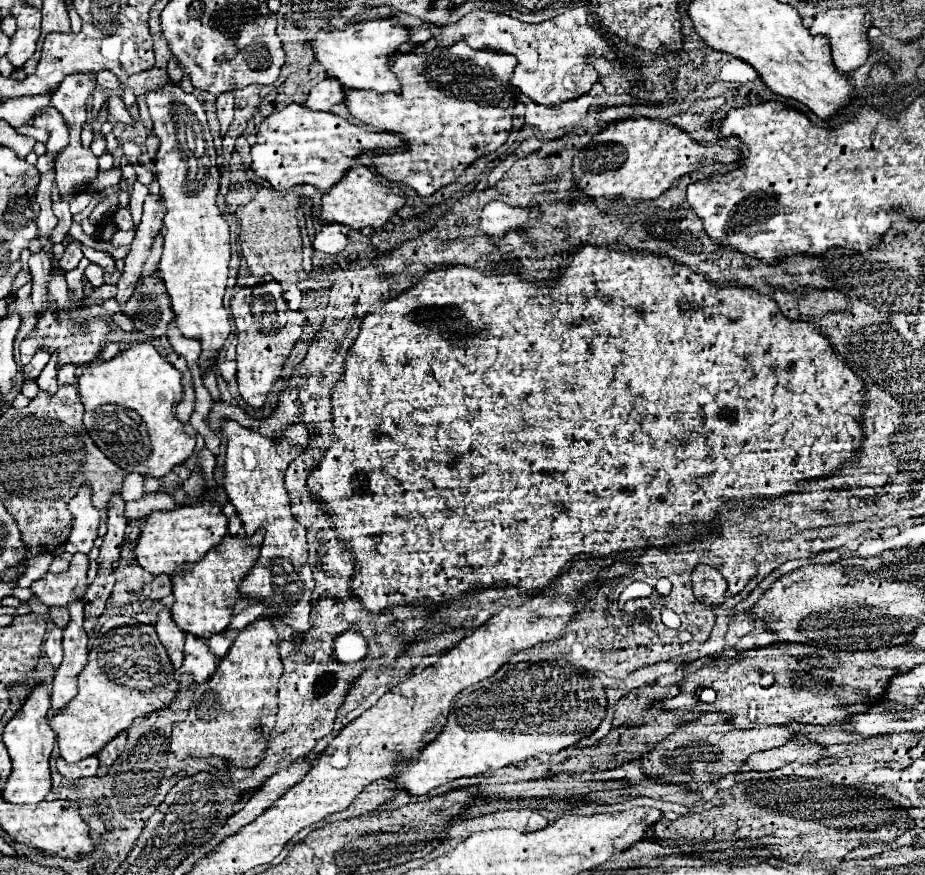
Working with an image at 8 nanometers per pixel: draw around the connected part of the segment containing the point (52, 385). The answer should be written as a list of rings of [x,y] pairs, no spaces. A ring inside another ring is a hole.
[[[53,358],[49,360],[49,364],[43,368],[39,380],[37,380],[39,390],[47,392],[49,396],[53,396],[57,392],[57,364],[53,364]]]

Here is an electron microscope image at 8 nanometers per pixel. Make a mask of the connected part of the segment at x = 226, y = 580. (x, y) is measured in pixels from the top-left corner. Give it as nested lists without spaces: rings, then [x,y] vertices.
[[[255,532],[251,538],[233,538],[227,536],[219,546],[211,548],[203,560],[195,564],[185,564],[173,574],[173,620],[175,624],[197,638],[211,638],[229,628],[233,606],[239,594],[241,580],[249,574],[259,558],[259,550],[263,544],[263,532]]]

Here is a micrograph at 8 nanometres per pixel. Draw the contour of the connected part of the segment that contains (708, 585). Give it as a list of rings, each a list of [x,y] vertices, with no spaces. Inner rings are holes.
[[[699,564],[693,570],[693,592],[695,598],[701,604],[707,606],[719,606],[725,600],[725,592],[727,592],[727,582],[725,578],[719,574],[719,570],[707,566],[707,564]]]

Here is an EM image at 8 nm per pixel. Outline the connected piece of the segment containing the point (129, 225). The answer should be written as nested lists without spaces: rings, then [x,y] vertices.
[[[117,208],[117,212],[115,212],[115,220],[117,220],[117,226],[119,226],[121,230],[133,230],[133,228],[135,228],[133,218],[131,218],[131,212],[129,212],[129,210]]]

